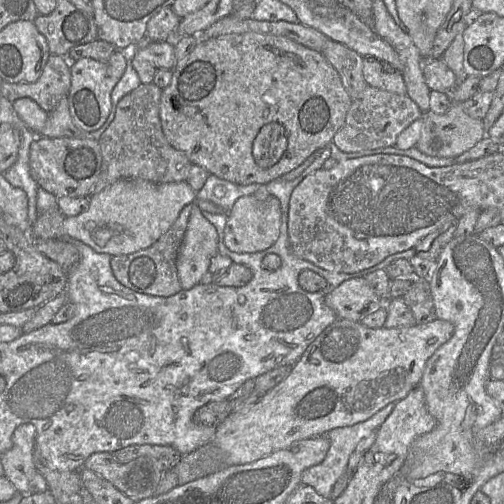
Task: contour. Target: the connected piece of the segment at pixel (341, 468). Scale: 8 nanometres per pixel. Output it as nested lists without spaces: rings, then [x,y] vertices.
[[[391,402],[364,422],[330,430],[326,434],[330,441],[326,457],[320,464],[303,471],[301,483],[313,487],[321,496],[331,498],[332,488],[346,473],[349,458],[358,443],[377,432],[395,406],[396,403]]]

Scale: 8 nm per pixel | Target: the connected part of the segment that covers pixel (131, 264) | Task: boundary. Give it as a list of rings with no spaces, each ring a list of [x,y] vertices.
[[[187,204],[178,218],[154,244],[134,253],[111,256],[111,268],[115,278],[124,286],[144,294],[169,297],[182,290],[176,259],[184,237],[193,204]]]

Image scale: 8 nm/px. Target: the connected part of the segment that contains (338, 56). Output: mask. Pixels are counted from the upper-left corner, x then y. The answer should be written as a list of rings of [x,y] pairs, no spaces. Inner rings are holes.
[[[331,39],[326,42],[322,54],[338,72],[351,99],[356,99],[368,86],[363,76],[363,57]]]

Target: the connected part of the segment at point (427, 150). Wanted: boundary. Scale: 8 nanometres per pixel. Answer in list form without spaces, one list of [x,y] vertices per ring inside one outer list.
[[[451,102],[444,114],[426,112],[423,128],[416,148],[428,156],[455,158],[474,147],[486,136],[483,121],[470,117],[462,108],[462,102]]]

